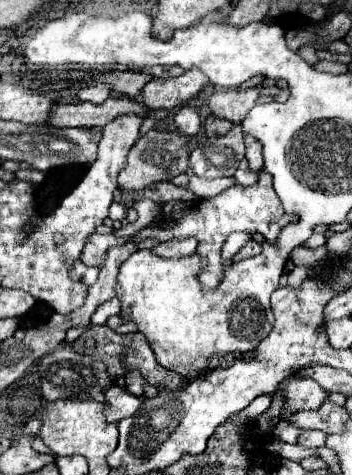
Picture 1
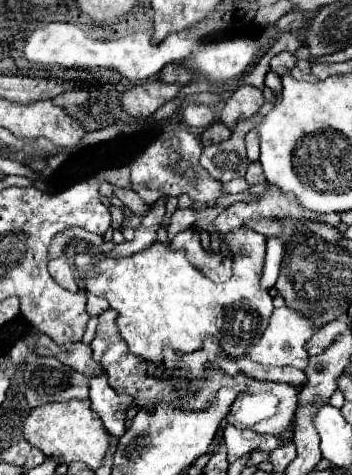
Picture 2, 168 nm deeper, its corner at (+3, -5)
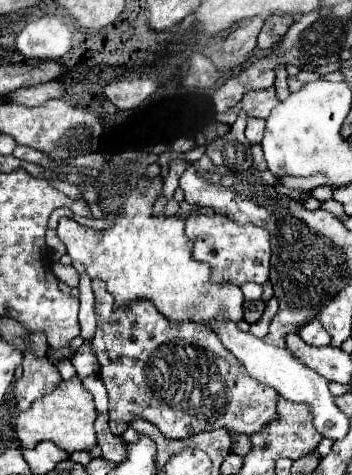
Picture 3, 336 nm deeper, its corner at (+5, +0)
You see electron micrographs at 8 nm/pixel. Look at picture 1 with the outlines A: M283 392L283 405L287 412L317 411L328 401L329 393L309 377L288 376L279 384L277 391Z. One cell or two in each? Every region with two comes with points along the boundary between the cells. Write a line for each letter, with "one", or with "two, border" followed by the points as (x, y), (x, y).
A: one

